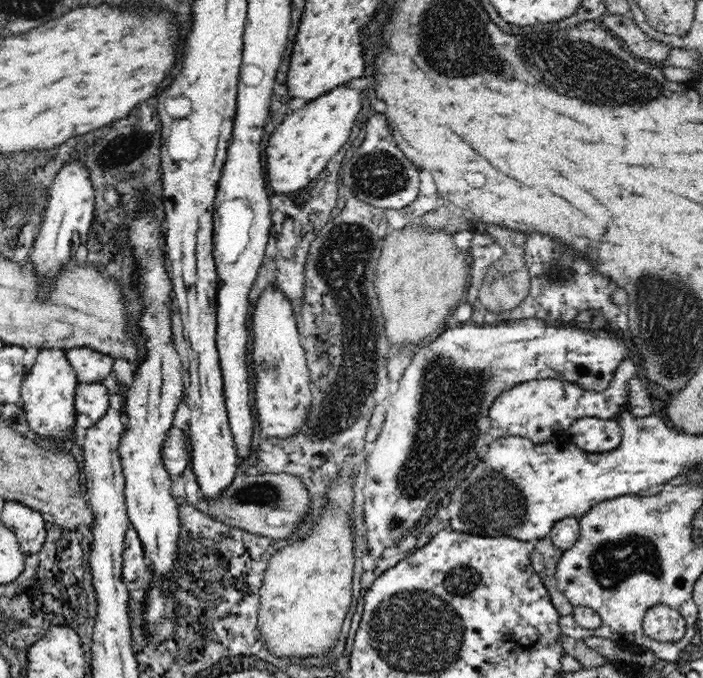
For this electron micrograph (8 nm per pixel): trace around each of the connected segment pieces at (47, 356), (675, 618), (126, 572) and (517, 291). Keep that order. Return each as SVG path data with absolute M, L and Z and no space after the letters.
M39 349L36 361L23 379L21 397L24 402L21 408L32 430L31 435L75 441L75 392L79 383L65 349Z
M664 604L652 607L643 616L645 635L660 642L678 642L684 636L686 628L684 617Z
M130 526L125 535L122 576L129 583L137 576L142 576L151 562L136 529Z
M488 224L486 232L501 246L503 256L490 266L490 270L486 272L486 278L479 285L479 302L490 313L498 316L502 312L512 312L528 296L530 280L525 266L524 253L526 234L524 232L512 232L510 228L496 228L494 224Z

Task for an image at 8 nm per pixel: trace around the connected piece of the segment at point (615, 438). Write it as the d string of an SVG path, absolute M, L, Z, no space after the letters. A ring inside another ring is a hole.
M584 417L569 426L572 443L589 453L603 453L616 448L622 439L622 428L616 419Z

